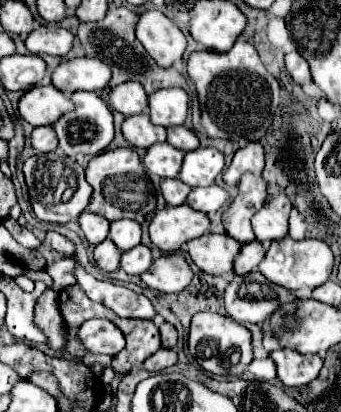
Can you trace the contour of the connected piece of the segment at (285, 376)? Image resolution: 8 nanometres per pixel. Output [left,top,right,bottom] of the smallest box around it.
[270,348,324,386]

